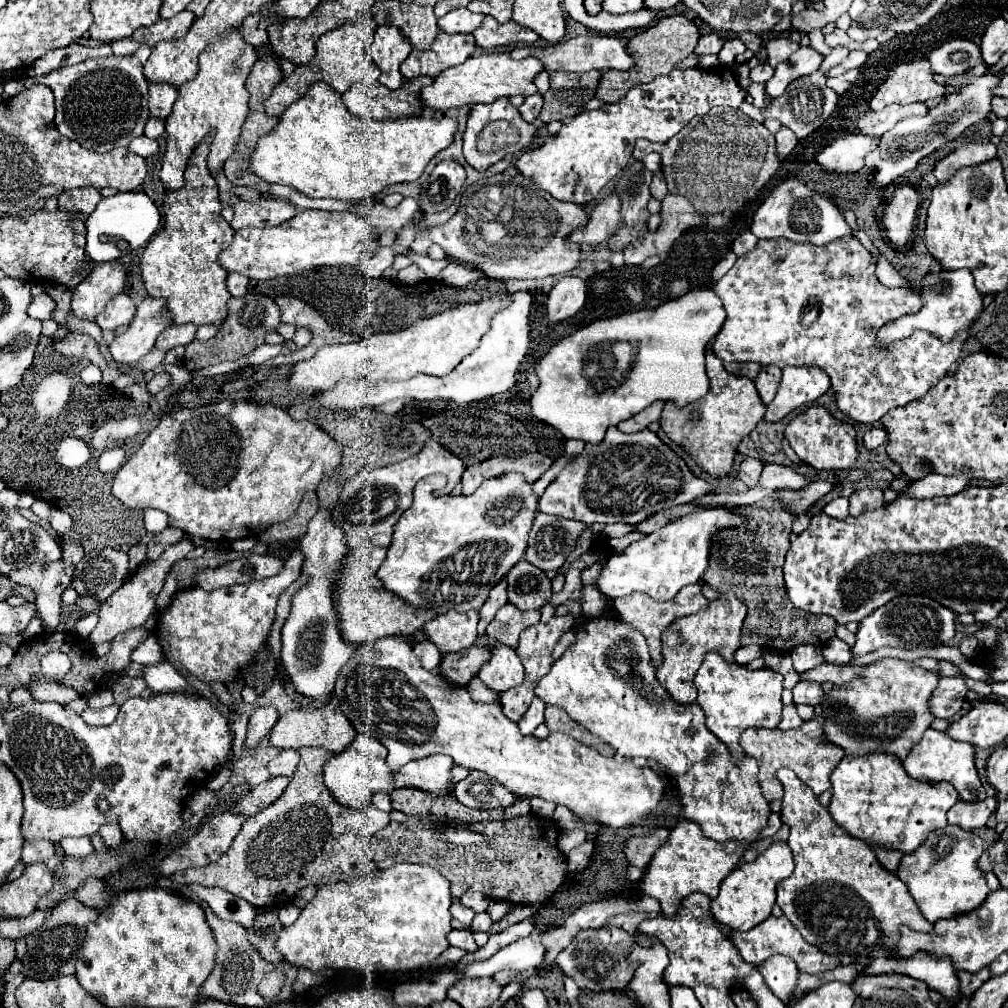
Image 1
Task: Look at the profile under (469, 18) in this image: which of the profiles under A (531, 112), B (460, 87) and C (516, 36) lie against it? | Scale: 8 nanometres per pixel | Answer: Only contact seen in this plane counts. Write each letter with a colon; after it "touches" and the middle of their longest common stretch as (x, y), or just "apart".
A: apart
B: apart
C: touches (479, 25)

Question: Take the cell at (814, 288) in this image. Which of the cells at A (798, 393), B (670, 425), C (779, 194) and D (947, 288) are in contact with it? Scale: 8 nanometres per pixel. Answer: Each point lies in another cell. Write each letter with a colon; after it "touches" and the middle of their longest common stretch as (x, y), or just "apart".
A: touches (814, 367)
B: touches (716, 355)
C: touches (805, 242)
D: touches (915, 329)

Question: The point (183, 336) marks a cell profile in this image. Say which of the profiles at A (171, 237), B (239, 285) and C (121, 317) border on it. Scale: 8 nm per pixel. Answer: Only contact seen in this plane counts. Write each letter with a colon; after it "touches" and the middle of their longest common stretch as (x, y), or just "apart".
A: touches (185, 323)
B: apart
C: apart

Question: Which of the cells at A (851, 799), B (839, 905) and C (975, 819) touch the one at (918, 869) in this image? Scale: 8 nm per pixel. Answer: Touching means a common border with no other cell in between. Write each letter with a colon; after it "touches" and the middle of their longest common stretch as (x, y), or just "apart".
A: touches (926, 840)
B: touches (913, 898)
C: touches (960, 827)

